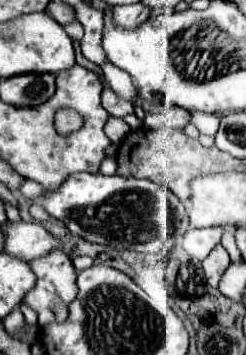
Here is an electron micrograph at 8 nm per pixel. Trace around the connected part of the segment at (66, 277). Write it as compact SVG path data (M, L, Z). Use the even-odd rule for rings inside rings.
M51 252L51 254L47 254L47 256L39 258L39 260L33 260L29 266L35 272L37 282L35 282L33 290L27 292L25 302L37 312L39 324L45 328L45 326L49 326L53 322L67 320L67 308L69 308L71 300L77 296L77 284L75 284L77 272L73 274L71 258L65 252Z

